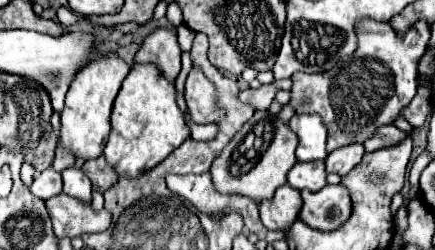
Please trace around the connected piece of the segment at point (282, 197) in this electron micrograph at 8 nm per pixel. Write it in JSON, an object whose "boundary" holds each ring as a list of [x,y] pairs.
{"boundary":[[[282,185],[276,189],[272,199],[260,201],[260,219],[266,229],[286,231],[296,221],[300,207],[300,191],[292,189],[290,185]]]}

